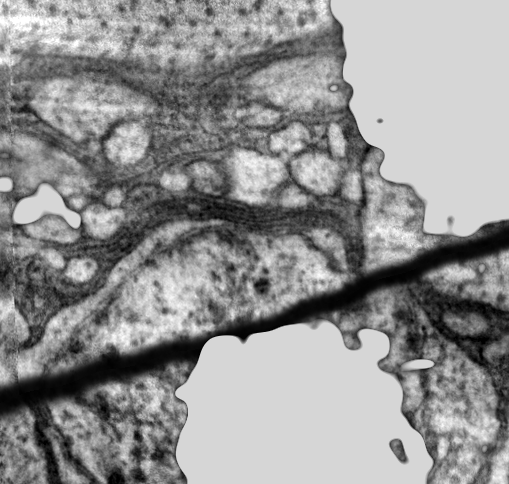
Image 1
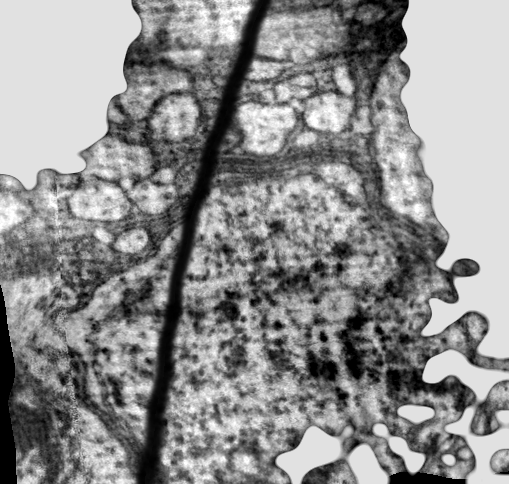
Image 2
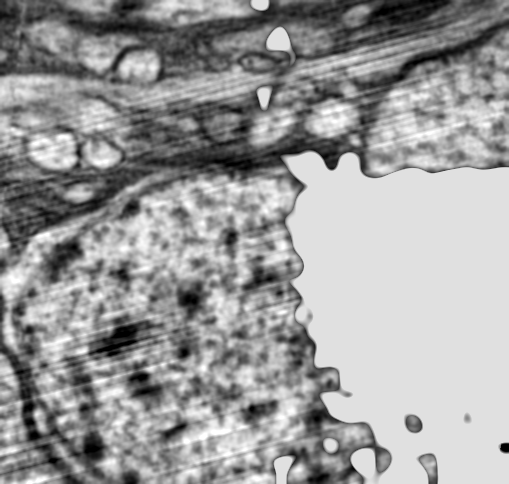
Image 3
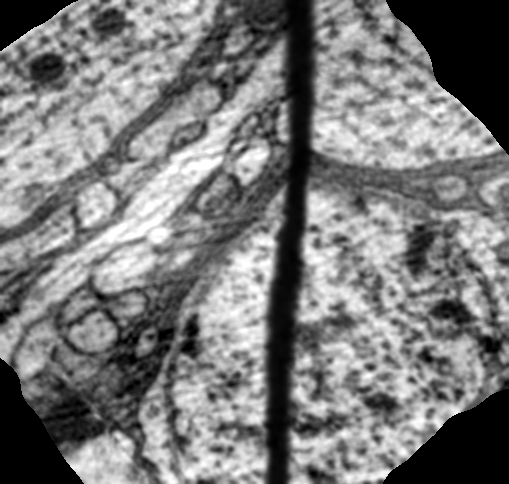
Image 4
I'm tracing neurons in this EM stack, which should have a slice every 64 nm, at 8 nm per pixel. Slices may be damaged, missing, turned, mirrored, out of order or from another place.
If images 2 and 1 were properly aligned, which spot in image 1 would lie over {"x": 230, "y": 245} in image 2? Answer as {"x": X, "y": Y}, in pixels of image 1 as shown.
{"x": 216, "y": 302}

